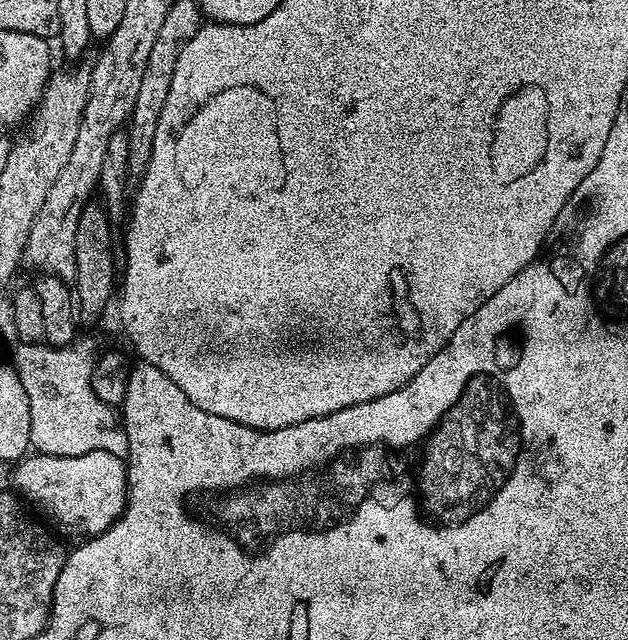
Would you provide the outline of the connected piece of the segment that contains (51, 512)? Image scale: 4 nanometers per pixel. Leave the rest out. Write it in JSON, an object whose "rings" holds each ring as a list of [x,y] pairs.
{"rings":[[[104,450],[78,454],[77,457],[25,455],[11,469],[10,484],[29,505],[32,503],[54,523],[80,536],[76,538],[100,536],[110,530],[128,505],[128,469],[125,461]]]}

